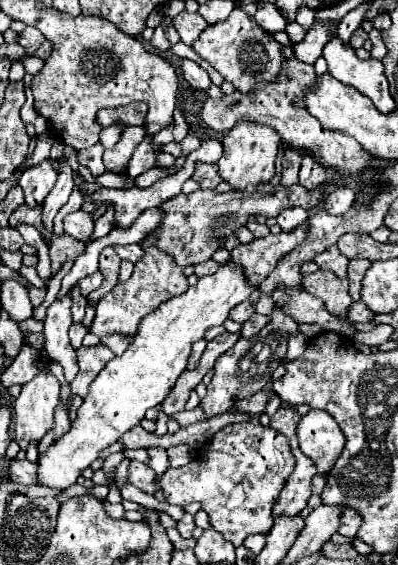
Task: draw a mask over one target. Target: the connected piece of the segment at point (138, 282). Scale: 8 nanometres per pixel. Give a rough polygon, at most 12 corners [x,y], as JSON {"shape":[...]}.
{"shape":[[155,231],[125,283],[97,303],[89,333],[135,337],[139,321],[187,291]]}

